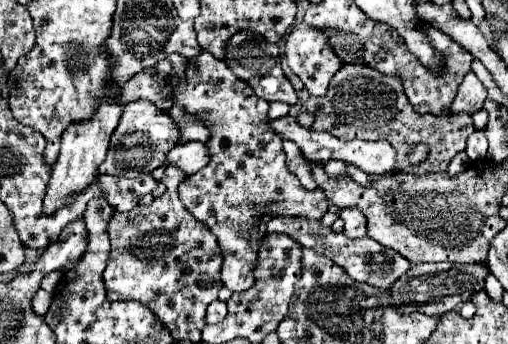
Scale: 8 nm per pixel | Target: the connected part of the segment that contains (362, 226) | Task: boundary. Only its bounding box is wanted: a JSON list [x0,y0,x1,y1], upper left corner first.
[340,208,366,238]

